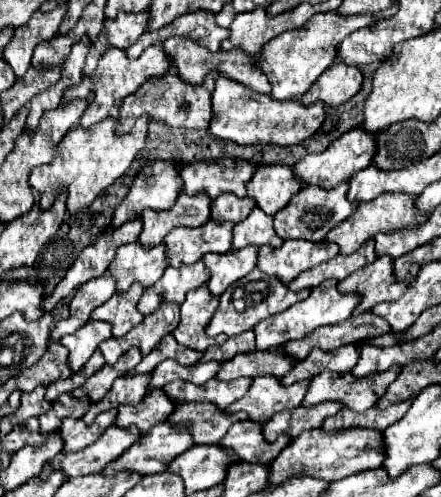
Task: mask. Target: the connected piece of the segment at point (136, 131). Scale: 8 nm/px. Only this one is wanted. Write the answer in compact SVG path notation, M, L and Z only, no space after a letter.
M141 116L133 130L129 134L115 134L115 120L107 118L105 122L99 122L97 126L93 126L93 130L81 130L79 124L75 124L65 138L59 142L57 146L57 160L47 164L47 166L39 166L31 172L29 176L29 186L33 188L33 192L53 192L53 198L59 196L61 192L67 194L67 212L71 216L77 216L79 212L87 210L91 206L91 202L107 188L111 186L133 162L133 158L137 156L137 152L143 148L145 138L147 138L147 120Z

